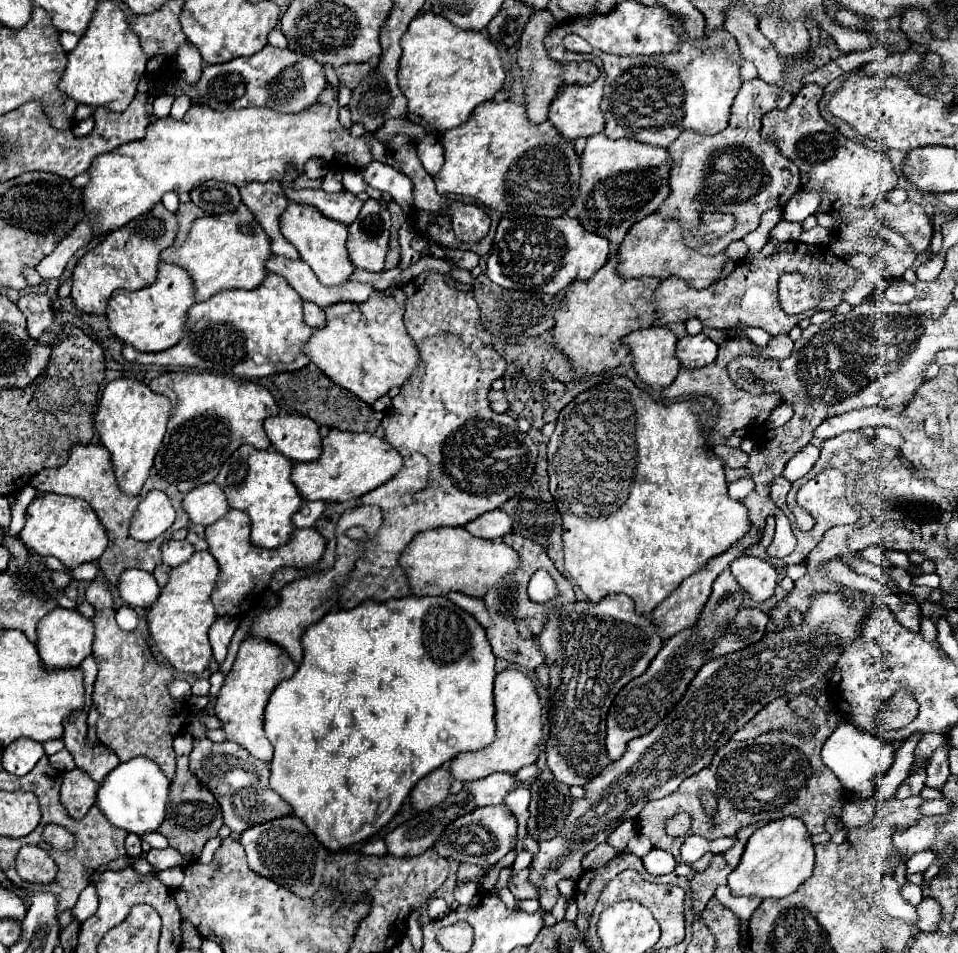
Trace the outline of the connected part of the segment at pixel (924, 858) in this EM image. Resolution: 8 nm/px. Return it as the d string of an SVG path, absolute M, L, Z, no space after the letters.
M927 850L912 856L906 864L906 875L924 872L935 859L935 851Z

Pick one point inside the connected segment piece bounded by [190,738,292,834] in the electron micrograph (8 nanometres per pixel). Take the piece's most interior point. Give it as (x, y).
(239, 782)

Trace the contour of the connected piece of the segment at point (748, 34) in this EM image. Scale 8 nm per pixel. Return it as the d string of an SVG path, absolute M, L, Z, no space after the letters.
M734 4L728 10L728 18L724 28L738 40L740 54L744 60L750 60L758 68L758 78L772 86L784 86L786 82L786 68L782 58L772 50L772 44L760 34L758 18L748 14L748 10L740 4Z

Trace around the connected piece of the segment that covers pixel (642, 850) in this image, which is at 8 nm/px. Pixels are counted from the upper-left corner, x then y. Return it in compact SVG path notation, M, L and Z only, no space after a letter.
M636 834L630 842L628 842L628 848L626 848L628 852L634 852L636 856L646 856L650 850L652 850L652 842L646 838L646 836L642 836L642 834Z

